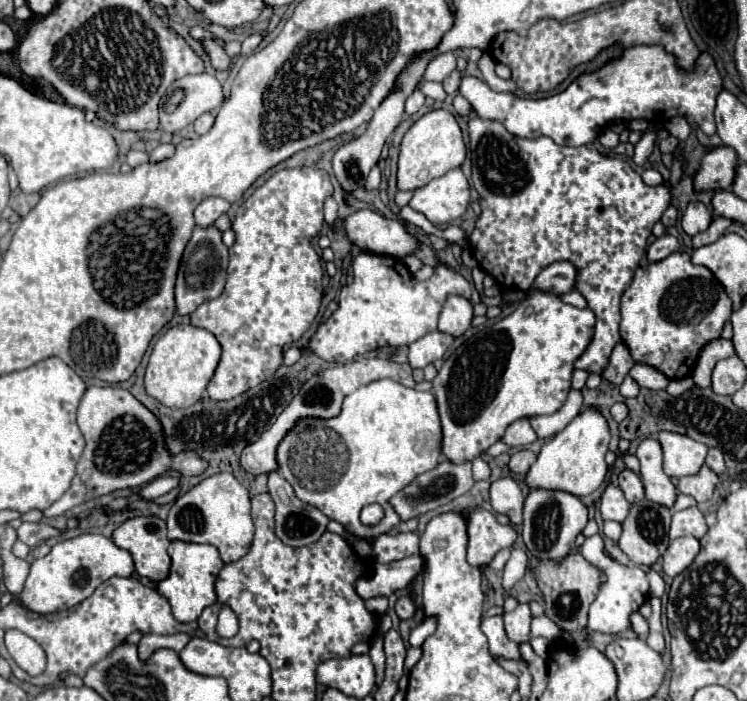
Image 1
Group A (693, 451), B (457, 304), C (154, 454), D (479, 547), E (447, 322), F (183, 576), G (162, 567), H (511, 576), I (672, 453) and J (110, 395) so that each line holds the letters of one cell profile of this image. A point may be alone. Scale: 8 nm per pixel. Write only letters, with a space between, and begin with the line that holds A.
A I
B E
C J
D
F
G
H

